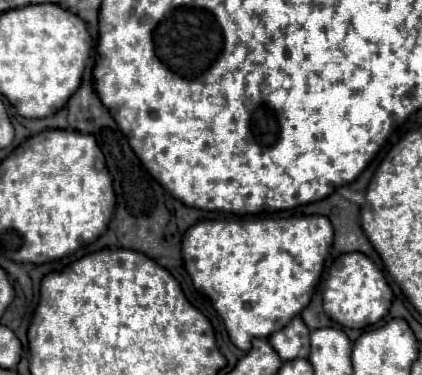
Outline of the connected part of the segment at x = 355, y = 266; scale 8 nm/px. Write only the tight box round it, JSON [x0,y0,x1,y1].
[323,252,393,328]

